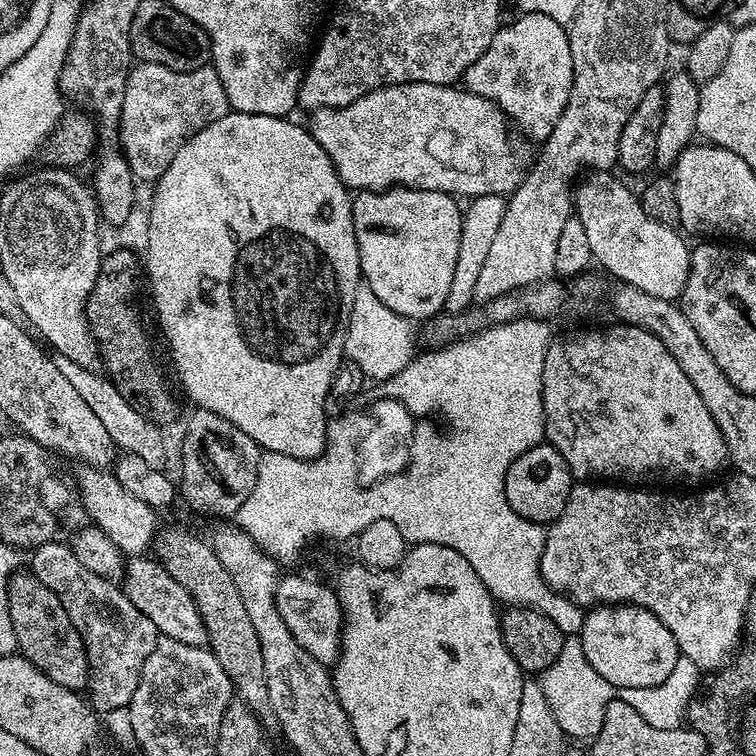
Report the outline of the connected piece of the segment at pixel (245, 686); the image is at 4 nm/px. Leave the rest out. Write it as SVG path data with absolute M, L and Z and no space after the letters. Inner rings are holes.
M161 527L154 541L154 556L164 565L170 578L194 598L198 614L202 614L206 626L207 647L214 658L218 658L218 666L226 670L239 703L245 704L258 717L265 733L275 733L280 723L270 706L270 694L264 685L262 645L258 642L258 633L246 614L246 605L242 602L242 594L238 594L238 586L234 586L234 578L230 578L226 566L218 562L218 554L211 543L184 528Z

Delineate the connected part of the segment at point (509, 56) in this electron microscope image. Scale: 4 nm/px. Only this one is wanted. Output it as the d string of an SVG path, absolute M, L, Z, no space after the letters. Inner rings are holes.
M537 12L517 17L513 24L505 23L496 31L482 58L464 71L462 84L467 91L498 105L530 139L543 142L562 118L574 82L568 28Z

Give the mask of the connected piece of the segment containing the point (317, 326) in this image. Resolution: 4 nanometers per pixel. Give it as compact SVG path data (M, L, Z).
M230 110L225 116L218 118L218 122L210 122L210 126L198 130L198 134L191 136L180 147L178 154L174 154L174 162L170 162L170 166L166 166L166 170L154 184L156 193L152 196L152 209L148 212L148 264L146 260L146 276L148 272L148 284L152 287L152 304L156 307L156 316L160 319L160 328L164 331L164 340L168 343L168 352L172 355L173 366L176 367L176 376L180 379L180 384L184 387L185 394L193 400L193 405L196 408L205 408L222 418L226 418L226 422L234 422L234 426L238 426L238 430L242 430L242 434L250 434L250 438L254 438L254 442L264 452L286 454L290 458L298 458L299 460L314 460L317 456L324 454L324 444L327 442L327 428L330 421L329 415L324 412L326 396L331 389L332 379L342 363L344 339L346 338L348 319L350 318L350 306L354 306L354 294L362 282L362 277L360 275L360 259L358 258L358 242L354 238L353 197L350 195L349 189L345 188L338 178L338 174L334 170L334 162L330 162L326 150L322 150L322 146L318 146L318 142L312 136L311 131L305 125L303 128L302 125L291 124L290 121L291 119L282 116L242 114L241 112Z

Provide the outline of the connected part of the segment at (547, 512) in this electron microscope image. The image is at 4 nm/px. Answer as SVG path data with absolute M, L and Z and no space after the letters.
M541 442L526 450L526 454L519 456L510 470L506 470L506 502L510 502L522 518L547 526L558 518L558 514L562 514L562 510L566 510L573 483L574 477L570 466L566 466L566 458L562 458L552 444Z

